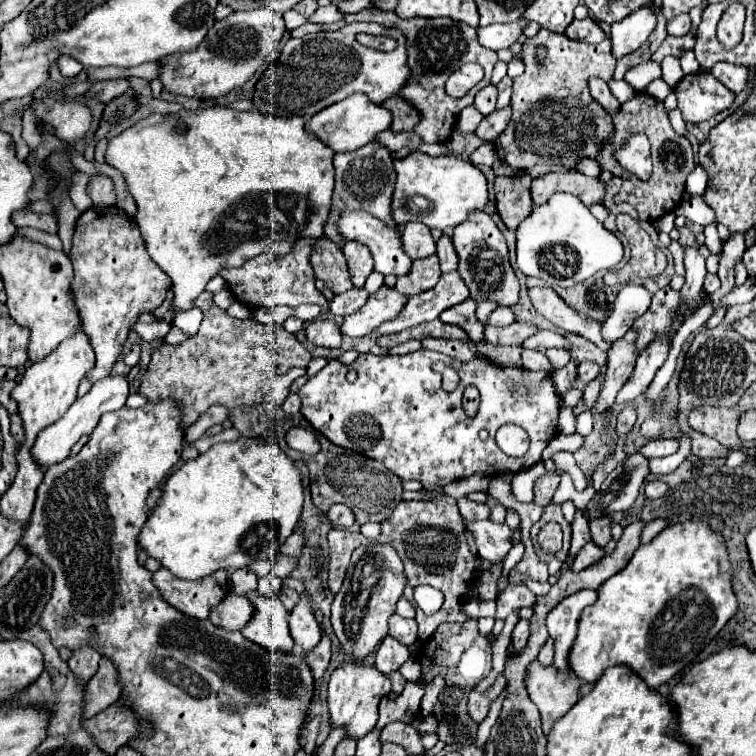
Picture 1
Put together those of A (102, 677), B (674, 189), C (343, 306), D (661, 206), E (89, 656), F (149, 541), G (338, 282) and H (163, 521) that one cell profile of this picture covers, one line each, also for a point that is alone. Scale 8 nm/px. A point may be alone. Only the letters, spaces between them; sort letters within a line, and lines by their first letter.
A
B D
C
E
F H
G

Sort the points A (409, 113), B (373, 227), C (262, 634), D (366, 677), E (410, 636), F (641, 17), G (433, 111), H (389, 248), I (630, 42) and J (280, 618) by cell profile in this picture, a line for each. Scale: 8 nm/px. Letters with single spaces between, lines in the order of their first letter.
A
B H
C J
D
E
F I
G

